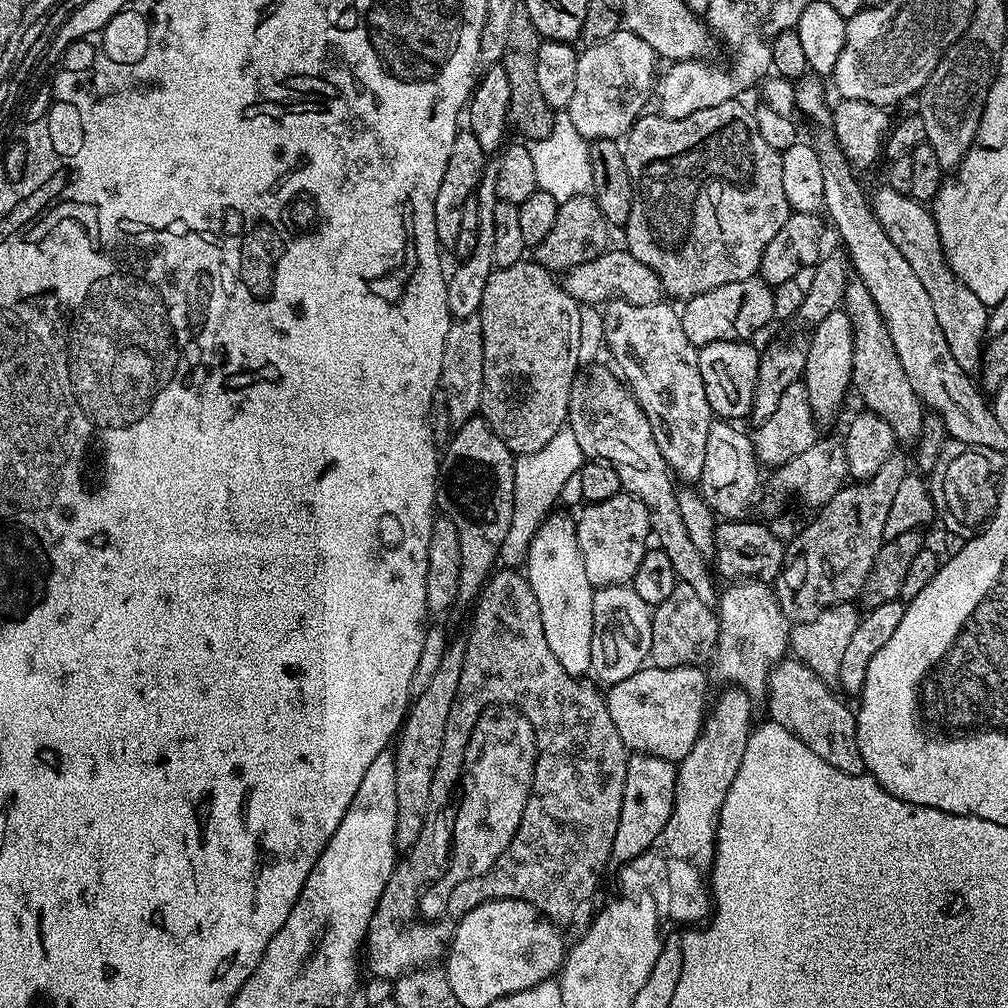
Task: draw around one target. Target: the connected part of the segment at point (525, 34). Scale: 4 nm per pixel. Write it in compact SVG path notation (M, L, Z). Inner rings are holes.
M518 6L514 10L513 20L510 21L510 35L506 41L506 54L502 63L506 70L506 78L510 81L510 110L508 111L510 124L513 129L516 127L525 136L521 137L528 142L546 138L546 134L554 130L556 117L556 112L548 105L546 98L542 98L538 86L537 59L541 39L541 34L534 26L534 22L530 22L530 14L526 14L522 6Z

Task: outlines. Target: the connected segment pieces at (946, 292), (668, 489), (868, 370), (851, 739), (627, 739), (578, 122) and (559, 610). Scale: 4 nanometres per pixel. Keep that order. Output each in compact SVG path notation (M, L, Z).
M881 186L876 193L871 193L870 203L882 230L890 234L890 242L902 250L902 258L910 262L922 286L926 286L930 302L934 302L938 326L942 326L942 334L946 334L946 346L950 346L950 354L954 354L954 362L958 362L964 372L975 373L982 361L989 335L987 322L990 308L982 302L982 298L978 298L978 294L974 294L974 290L970 290L952 273L952 268L944 259L938 226L931 211L908 193L887 186Z
M611 367L586 368L577 375L570 390L567 427L572 428L588 460L602 460L618 470L621 489L648 507L651 535L666 558L670 558L677 581L692 587L700 601L706 602L708 608L715 609L718 587L708 574L706 558L694 546L694 542L690 542L690 534L686 534L682 510L678 510L678 488L668 470L666 458L662 458L654 442L646 414L632 397L627 383Z
M852 278L845 285L842 310L848 315L852 330L852 383L864 399L863 407L884 416L897 441L918 439L924 428L926 409L914 394L914 386L910 386L910 378L906 378L906 370L902 370L902 361L898 359L898 350L894 350L890 330L886 330L886 322L861 280Z
M785 658L780 660L771 672L768 674L768 682L766 685L766 697L768 696L768 712L771 723L782 726L786 730L790 730L790 734L794 734L809 748L814 750L814 754L818 754L818 758L822 758L826 762L830 762L830 766L834 766L838 770L842 770L851 776L861 775L865 771L864 763L860 757L858 750L858 742L856 741L856 714L850 707L847 708L841 697L835 691L831 692L829 685L822 678L818 678L816 674L802 661L795 658Z
M691 664L678 666L677 668L653 668L651 666L645 666L639 668L634 674L630 674L630 678L622 678L622 682L611 685L611 687L607 689L606 699L608 701L608 709L610 710L610 719L614 721L614 730L618 730L618 738L622 738L624 747L628 749L629 753L642 756L657 756L663 760L673 762L679 762L690 754L691 748L694 746L696 739L700 736L700 729L704 725L706 715L706 702L704 706L704 698L708 694L708 686L704 678L704 670L703 667L693 666Z
M627 30L616 32L606 42L589 44L578 55L578 75L574 85L574 98L570 98L566 111L570 114L570 122L574 122L574 130L582 134L582 138L589 142L593 140L619 141L627 136L632 129L632 123L640 119L644 108L654 96L654 89L658 83L658 57L638 34Z
M556 515L544 519L532 539L529 539L526 575L534 590L534 598L538 598L542 630L546 630L546 642L554 658L558 658L566 674L584 678L592 670L590 638L594 638L594 589L590 578L586 578L586 566L578 546L576 520Z

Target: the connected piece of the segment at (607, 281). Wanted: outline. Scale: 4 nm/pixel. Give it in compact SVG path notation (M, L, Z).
M623 247L615 248L603 252L601 256L590 262L582 262L582 266L574 266L563 273L562 283L566 294L570 294L584 306L587 304L600 306L613 298L625 300L634 306L657 303L662 296L658 274L654 274L650 266L638 262L638 258L634 258L634 254L630 254Z

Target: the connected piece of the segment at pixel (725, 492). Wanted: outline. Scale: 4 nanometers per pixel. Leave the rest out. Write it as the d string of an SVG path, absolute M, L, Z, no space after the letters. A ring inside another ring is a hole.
M713 419L710 434L706 438L706 462L698 481L698 491L708 507L717 517L728 522L735 522L749 515L748 507L752 504L752 495L760 480L756 473L758 461L752 449L751 435L747 431L739 432L736 428L739 427L723 419Z

